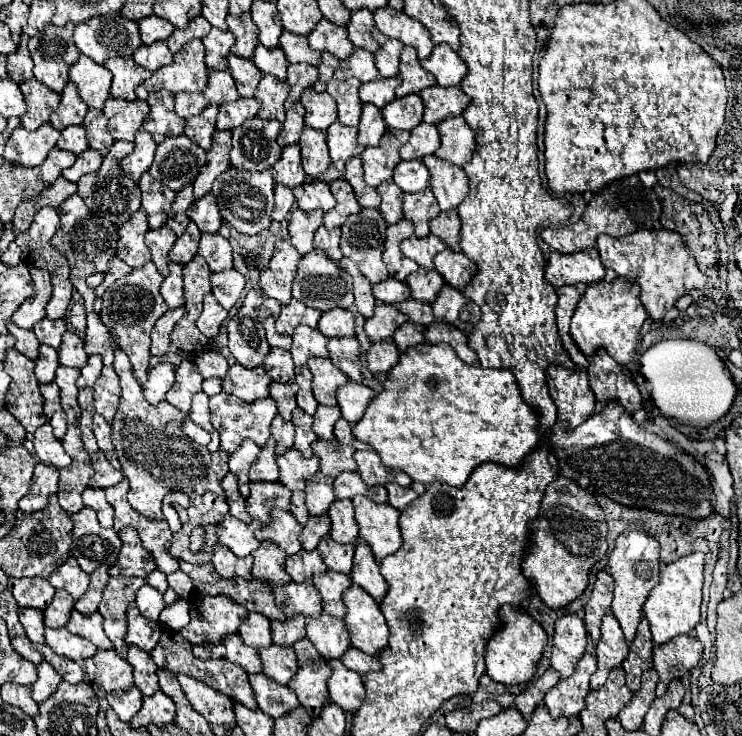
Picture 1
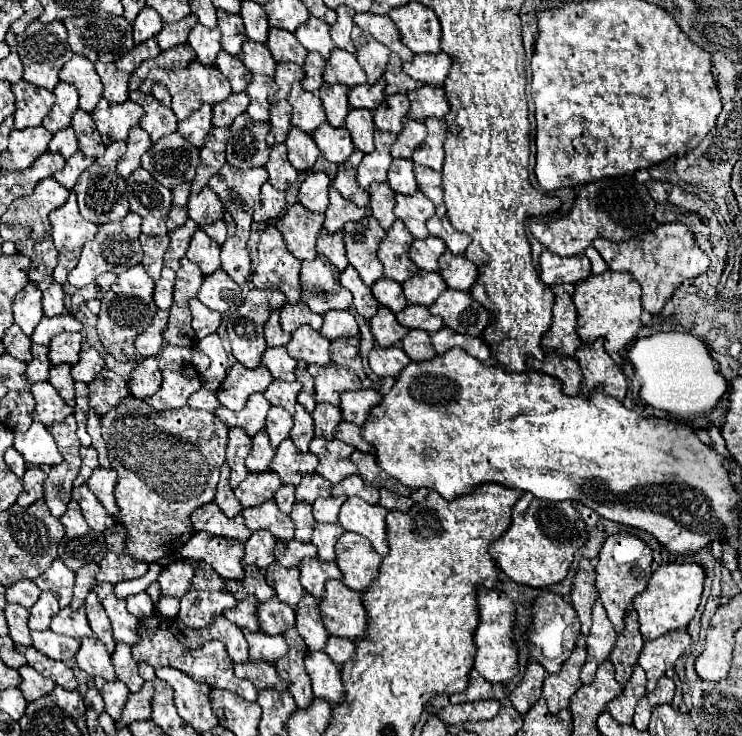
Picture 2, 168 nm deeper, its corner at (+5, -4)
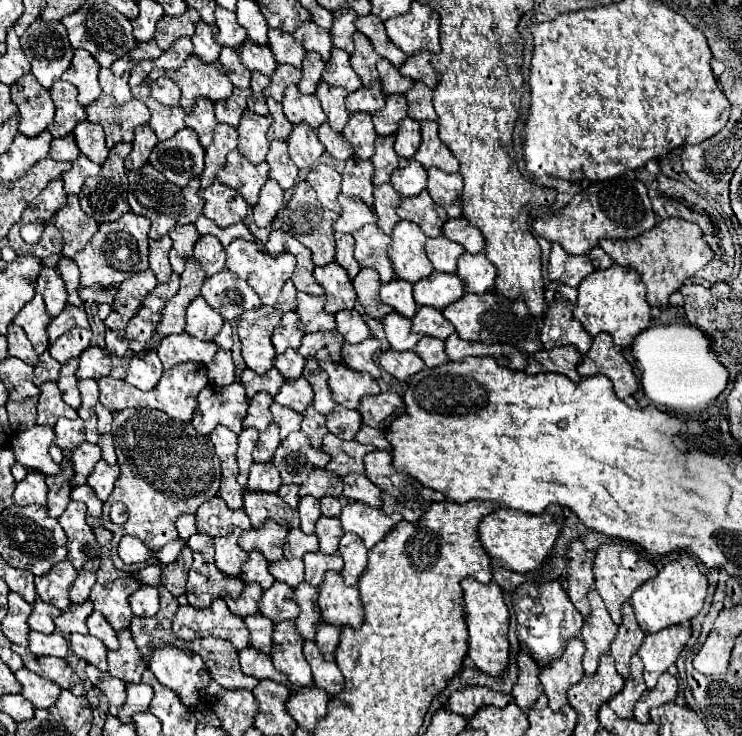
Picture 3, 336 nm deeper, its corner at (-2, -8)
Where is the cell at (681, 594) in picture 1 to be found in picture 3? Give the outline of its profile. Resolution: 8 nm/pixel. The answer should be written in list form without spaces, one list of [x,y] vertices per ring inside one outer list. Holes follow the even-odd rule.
[[[682,556],[680,560],[674,560],[666,564],[654,578],[650,578],[640,590],[636,590],[630,598],[630,604],[634,608],[638,626],[646,634],[656,634],[662,628],[668,628],[672,624],[684,624],[688,626],[692,618],[696,618],[704,608],[708,578],[698,568],[698,562],[690,556]]]

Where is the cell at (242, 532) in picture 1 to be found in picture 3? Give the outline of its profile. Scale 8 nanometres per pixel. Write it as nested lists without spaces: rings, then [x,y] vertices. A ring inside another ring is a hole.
[[[214,496],[212,500],[204,502],[196,512],[196,526],[198,532],[204,532],[208,536],[226,536],[234,532],[234,528],[240,528],[248,532],[250,520],[242,510],[230,510],[220,496]]]

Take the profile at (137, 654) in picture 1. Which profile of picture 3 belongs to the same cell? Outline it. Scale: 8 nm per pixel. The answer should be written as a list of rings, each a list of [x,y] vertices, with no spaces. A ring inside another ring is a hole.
[[[130,630],[120,632],[118,640],[120,640],[120,648],[116,652],[108,652],[108,672],[124,682],[138,684],[142,672],[146,670],[146,664],[136,650]]]

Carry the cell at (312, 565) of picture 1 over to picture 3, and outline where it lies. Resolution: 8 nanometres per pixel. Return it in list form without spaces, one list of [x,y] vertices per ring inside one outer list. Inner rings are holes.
[[[290,530],[284,542],[284,556],[286,558],[302,558],[306,552],[318,552],[318,538],[306,536],[302,530]]]

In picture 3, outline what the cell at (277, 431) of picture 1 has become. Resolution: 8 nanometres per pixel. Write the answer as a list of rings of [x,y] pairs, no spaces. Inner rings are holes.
[[[272,404],[270,406],[270,412],[274,416],[274,422],[280,426],[280,438],[284,440],[290,432],[296,432],[300,430],[300,422],[302,422],[302,414],[286,408],[286,406],[280,406],[280,404]]]

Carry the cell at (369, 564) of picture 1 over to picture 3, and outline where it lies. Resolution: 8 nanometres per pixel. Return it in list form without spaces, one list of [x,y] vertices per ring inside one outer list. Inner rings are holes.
[[[346,534],[340,540],[340,548],[338,548],[340,556],[344,558],[344,568],[342,568],[342,578],[348,586],[356,586],[360,576],[364,574],[364,568],[368,564],[368,550],[362,542],[360,536],[356,534]]]

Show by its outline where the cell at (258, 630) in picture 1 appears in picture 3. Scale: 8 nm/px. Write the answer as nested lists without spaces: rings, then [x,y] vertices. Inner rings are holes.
[[[246,584],[244,592],[234,600],[234,598],[226,598],[224,602],[228,604],[230,612],[238,618],[246,618],[258,612],[258,602],[262,598],[262,588],[258,584]]]

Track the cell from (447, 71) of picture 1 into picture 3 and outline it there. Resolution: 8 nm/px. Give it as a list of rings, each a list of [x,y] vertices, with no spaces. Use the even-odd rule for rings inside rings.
[[[418,52],[410,56],[402,66],[400,72],[412,80],[422,80],[428,88],[436,88],[438,76],[432,66],[432,54],[430,52]]]

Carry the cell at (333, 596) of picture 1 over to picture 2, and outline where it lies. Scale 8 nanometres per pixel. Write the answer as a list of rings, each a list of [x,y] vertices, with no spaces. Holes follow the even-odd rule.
[[[305,558],[301,560],[299,570],[301,570],[301,586],[317,600],[321,600],[325,592],[325,582],[329,578],[341,578],[341,570],[333,560],[323,562],[319,558]]]

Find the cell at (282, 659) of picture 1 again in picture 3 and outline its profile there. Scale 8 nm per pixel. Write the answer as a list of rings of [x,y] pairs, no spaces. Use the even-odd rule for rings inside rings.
[[[254,614],[244,618],[248,630],[250,630],[250,644],[252,648],[256,648],[258,652],[264,654],[272,654],[272,632],[274,632],[274,624],[270,620],[266,620],[262,614]]]

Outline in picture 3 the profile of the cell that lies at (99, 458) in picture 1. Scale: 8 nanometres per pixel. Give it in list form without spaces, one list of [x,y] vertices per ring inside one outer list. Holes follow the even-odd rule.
[[[84,442],[80,448],[76,448],[76,452],[72,454],[72,462],[74,462],[74,470],[76,470],[72,486],[86,484],[88,476],[92,474],[92,468],[98,464],[98,460],[100,460],[100,446],[98,444]]]

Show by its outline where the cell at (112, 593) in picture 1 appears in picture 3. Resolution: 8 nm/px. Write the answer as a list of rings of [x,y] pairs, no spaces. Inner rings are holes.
[[[92,612],[90,614],[90,618],[88,618],[88,630],[90,630],[92,636],[96,636],[98,640],[102,640],[108,650],[116,650],[118,648],[116,632],[110,628],[108,620],[104,620],[104,616],[100,612]]]

